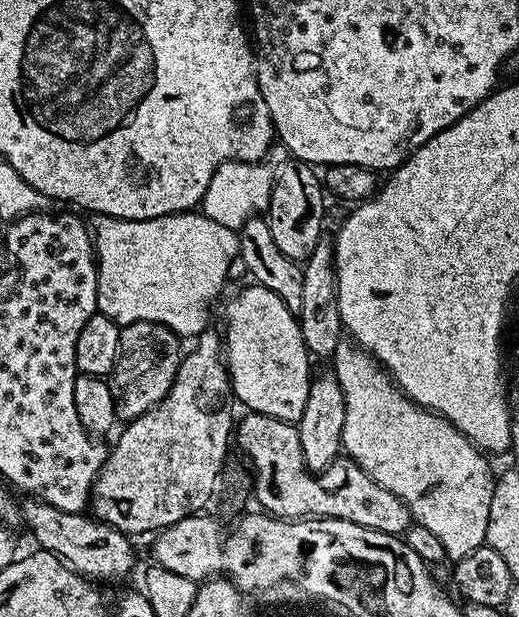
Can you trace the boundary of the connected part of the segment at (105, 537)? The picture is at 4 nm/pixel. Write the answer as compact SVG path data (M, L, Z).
M28 499L21 504L20 516L23 524L28 524L30 532L36 536L41 550L53 553L69 569L80 573L93 583L120 583L132 569L136 553L132 550L129 534L118 531L104 521L97 521L91 515L62 511L45 501Z

